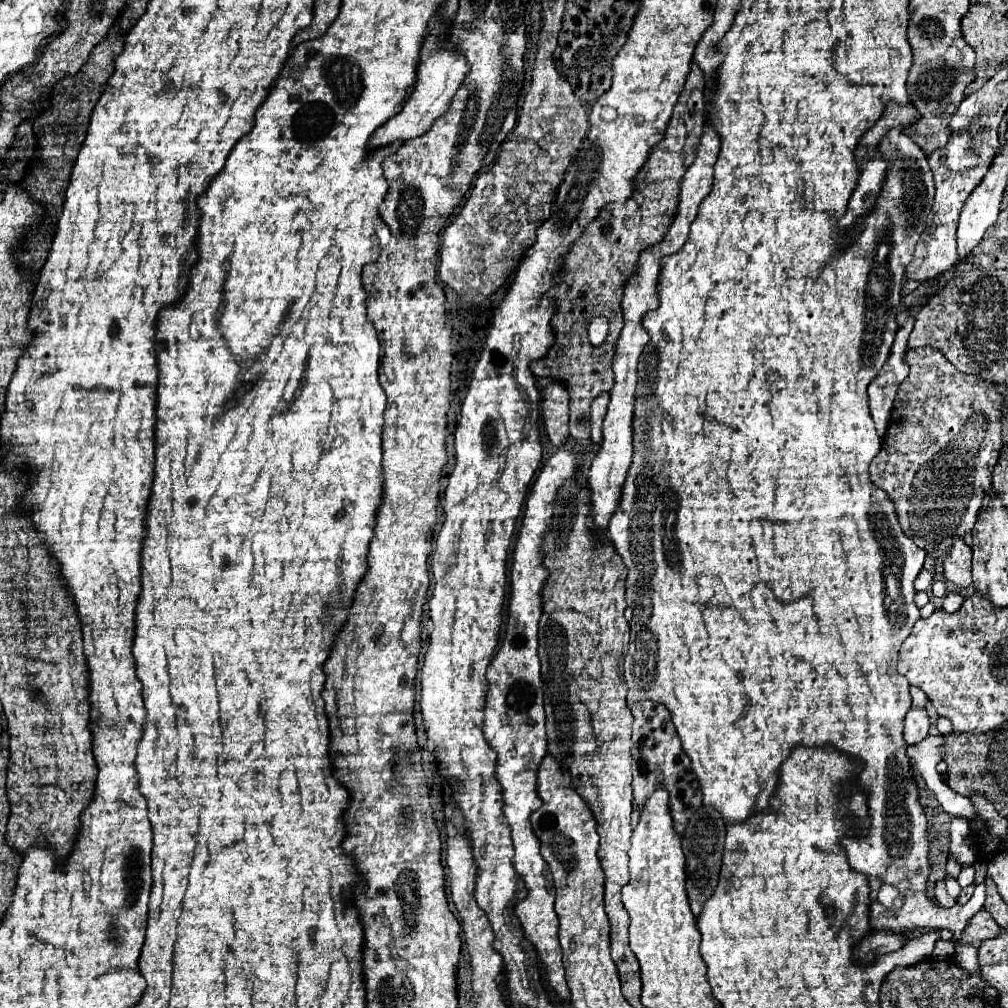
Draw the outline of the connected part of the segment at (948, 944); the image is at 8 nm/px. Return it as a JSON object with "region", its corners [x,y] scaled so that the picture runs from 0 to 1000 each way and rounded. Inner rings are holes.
{"region":[[[932,932],[928,938],[928,943],[926,943],[926,949],[928,951],[943,951],[945,949],[945,934]]]}

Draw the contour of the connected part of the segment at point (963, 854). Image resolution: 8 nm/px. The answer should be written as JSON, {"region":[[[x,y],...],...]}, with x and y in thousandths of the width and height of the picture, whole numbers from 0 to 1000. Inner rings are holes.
{"region":[[[949,811],[943,814],[943,838],[941,838],[941,850],[947,852],[953,860],[961,860],[969,854],[969,844],[965,838],[961,814]]]}

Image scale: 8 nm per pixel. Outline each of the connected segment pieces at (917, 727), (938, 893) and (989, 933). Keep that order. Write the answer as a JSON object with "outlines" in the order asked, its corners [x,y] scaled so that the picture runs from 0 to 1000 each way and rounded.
{"outlines":[[[[904,703],[898,711],[896,733],[900,739],[908,739],[916,735],[922,727],[922,709],[918,703]]],[[[930,874],[926,888],[928,888],[932,900],[945,900],[947,898],[947,892],[938,884],[938,874]]],[[[973,902],[961,916],[961,920],[957,922],[955,926],[955,934],[957,936],[963,936],[967,939],[973,938],[975,932],[981,932],[981,930],[987,930],[991,926],[991,918],[987,916],[987,912],[977,904]]]]}

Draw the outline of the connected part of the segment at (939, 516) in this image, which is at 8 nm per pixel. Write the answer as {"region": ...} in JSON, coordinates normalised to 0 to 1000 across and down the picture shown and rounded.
{"region":[[[926,344],[902,346],[898,356],[902,372],[892,382],[876,443],[864,459],[864,477],[880,487],[882,495],[888,499],[894,525],[908,537],[908,541],[920,547],[920,551],[938,553],[945,535],[955,533],[965,525],[969,509],[975,503],[975,491],[983,487],[983,469],[995,441],[995,392],[983,378],[949,368],[936,350]]]}

